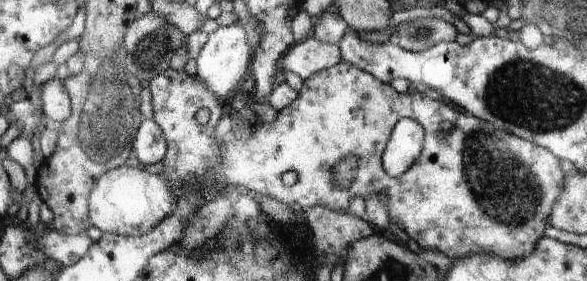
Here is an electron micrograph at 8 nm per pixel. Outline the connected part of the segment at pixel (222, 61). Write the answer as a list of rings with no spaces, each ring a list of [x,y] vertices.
[[[237,21],[229,26],[217,26],[214,32],[208,34],[207,42],[196,58],[196,76],[201,78],[203,84],[222,101],[225,100],[227,92],[232,97],[233,92],[237,92],[235,88],[249,70],[249,62],[251,62],[251,48],[247,44],[243,24]]]

